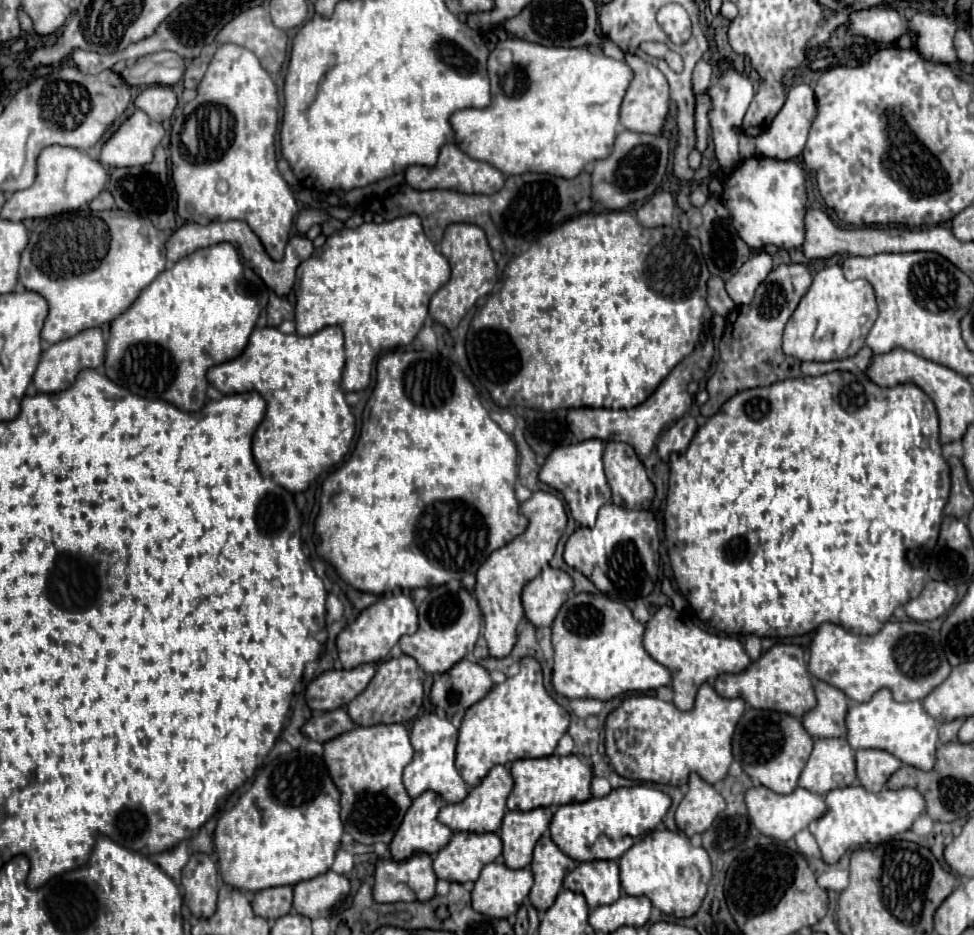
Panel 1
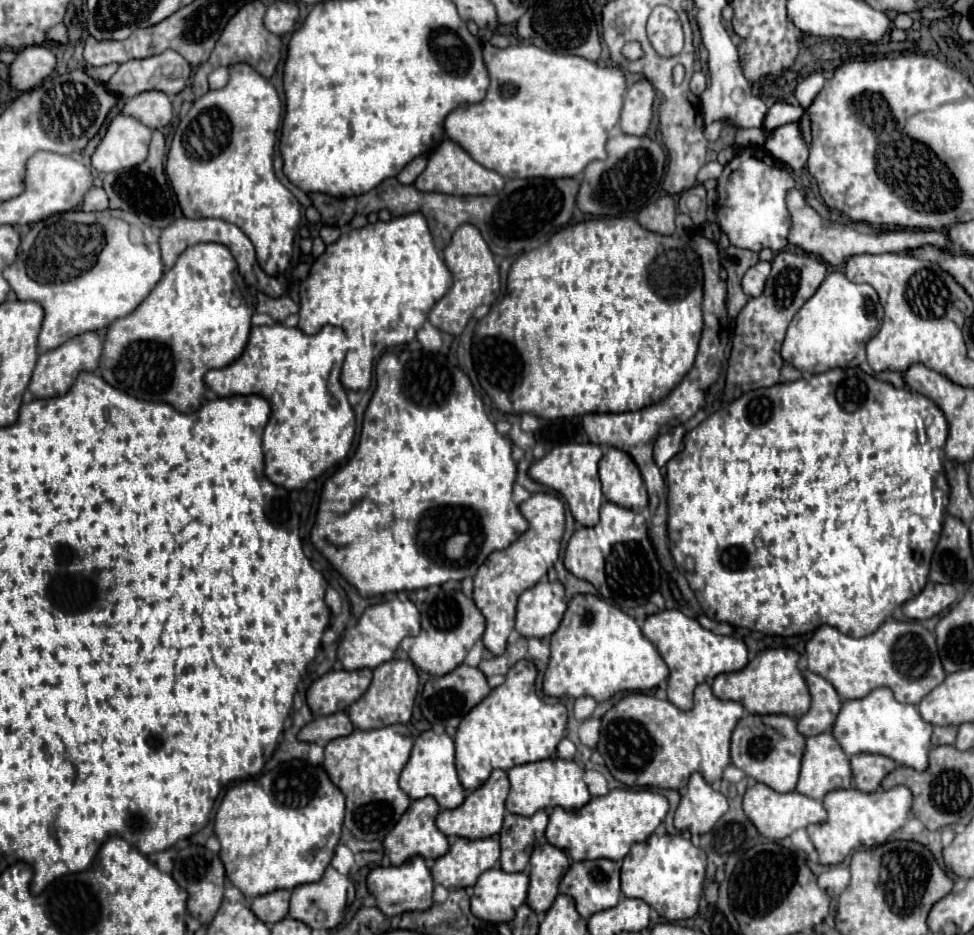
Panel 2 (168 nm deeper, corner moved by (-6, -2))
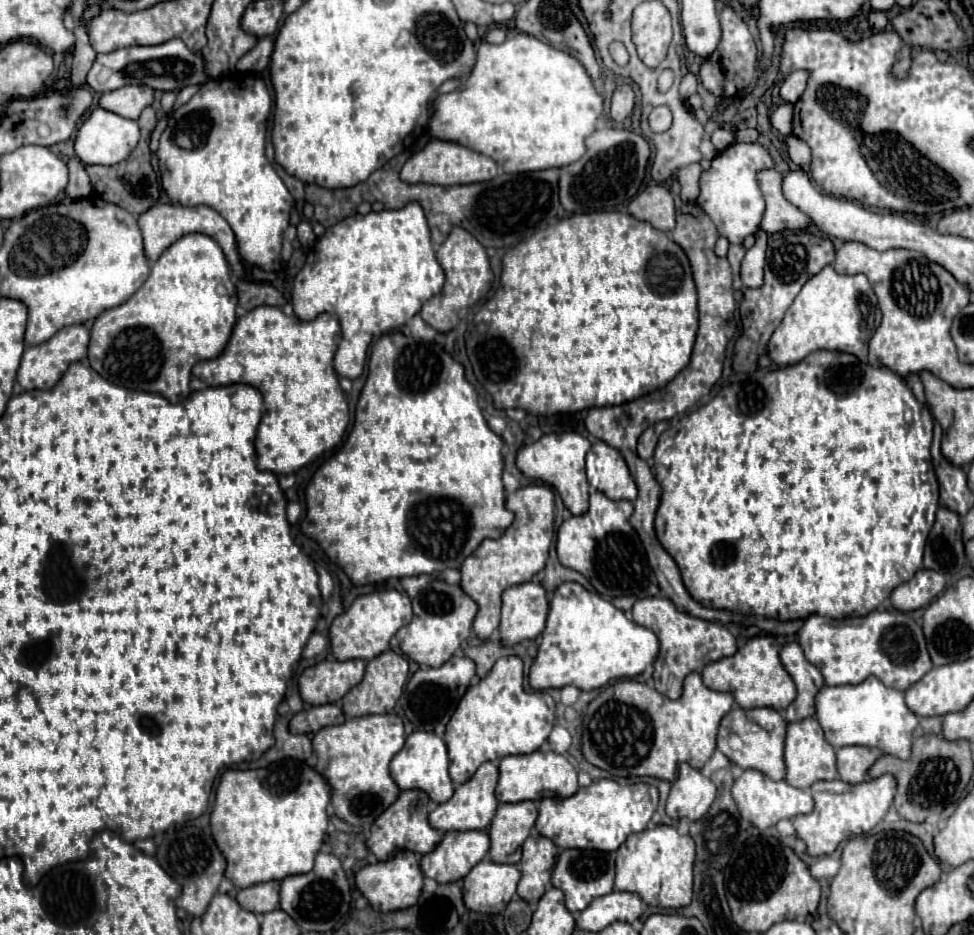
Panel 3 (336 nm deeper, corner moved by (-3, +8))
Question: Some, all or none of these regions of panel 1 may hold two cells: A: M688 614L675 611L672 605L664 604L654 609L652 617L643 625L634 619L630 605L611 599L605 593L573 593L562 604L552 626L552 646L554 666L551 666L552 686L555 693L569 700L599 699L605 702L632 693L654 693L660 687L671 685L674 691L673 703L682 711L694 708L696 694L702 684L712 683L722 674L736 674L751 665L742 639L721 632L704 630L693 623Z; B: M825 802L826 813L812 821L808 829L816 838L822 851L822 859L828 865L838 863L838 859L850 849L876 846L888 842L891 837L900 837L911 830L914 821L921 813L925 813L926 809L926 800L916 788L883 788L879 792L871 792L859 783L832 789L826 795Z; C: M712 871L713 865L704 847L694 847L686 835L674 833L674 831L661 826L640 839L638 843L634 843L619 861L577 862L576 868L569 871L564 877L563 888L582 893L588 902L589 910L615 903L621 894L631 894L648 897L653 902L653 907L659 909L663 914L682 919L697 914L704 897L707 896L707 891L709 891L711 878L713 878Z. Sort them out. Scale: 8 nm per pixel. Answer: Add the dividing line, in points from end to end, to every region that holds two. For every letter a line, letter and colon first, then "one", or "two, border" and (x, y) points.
A: two, border (645, 625), (642, 638), (643, 646), (651, 656), (669, 671), (671, 674), (671, 684)
B: one
C: two, border (618, 861), (619, 881), (623, 893)

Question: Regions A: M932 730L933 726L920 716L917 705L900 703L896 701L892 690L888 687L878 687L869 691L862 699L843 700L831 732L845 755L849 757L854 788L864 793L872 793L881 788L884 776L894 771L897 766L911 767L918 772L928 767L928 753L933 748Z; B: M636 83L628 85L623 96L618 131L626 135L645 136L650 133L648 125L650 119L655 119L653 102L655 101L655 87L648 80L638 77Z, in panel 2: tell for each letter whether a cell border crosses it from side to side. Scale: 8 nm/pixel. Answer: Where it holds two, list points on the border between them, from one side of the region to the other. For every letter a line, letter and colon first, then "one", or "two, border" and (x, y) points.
A: two, border (849, 757), (858, 752), (884, 754), (897, 765)
B: one

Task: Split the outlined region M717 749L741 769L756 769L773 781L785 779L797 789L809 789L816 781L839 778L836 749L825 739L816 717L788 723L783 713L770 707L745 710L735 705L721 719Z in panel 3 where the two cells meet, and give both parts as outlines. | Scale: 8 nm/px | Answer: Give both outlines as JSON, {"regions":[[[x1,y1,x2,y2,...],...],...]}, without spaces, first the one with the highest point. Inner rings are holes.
{"regions":[[[733,707,721,719,717,734,717,749,731,759,741,769,756,769,773,781,785,779,785,739,788,721,783,713,770,707,759,707,751,710]],[[806,717,803,721,788,723,784,757,785,781,797,789,809,789,816,781,839,778,836,749,825,739,824,731,816,717]]]}

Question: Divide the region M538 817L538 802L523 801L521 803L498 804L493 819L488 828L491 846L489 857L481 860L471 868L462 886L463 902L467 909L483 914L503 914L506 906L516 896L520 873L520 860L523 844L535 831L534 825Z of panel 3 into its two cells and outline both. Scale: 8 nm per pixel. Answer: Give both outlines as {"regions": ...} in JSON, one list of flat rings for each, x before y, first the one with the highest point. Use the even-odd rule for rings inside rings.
{"regions":[[[538,802,498,804,488,828,491,846,488,859,500,864,520,864,523,844,535,831]],[[481,860,464,877,463,902,470,911,503,914,512,897,517,895,521,876,518,864]]]}

